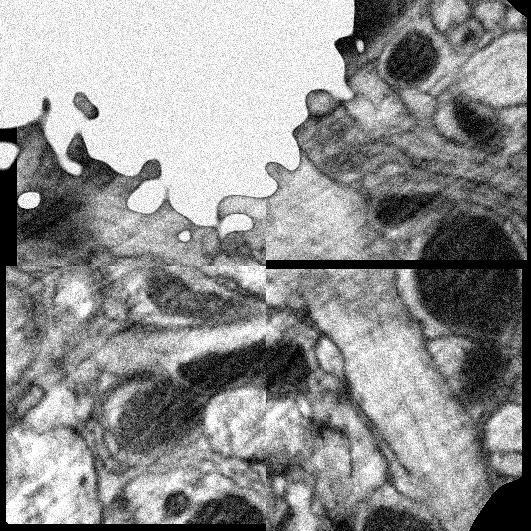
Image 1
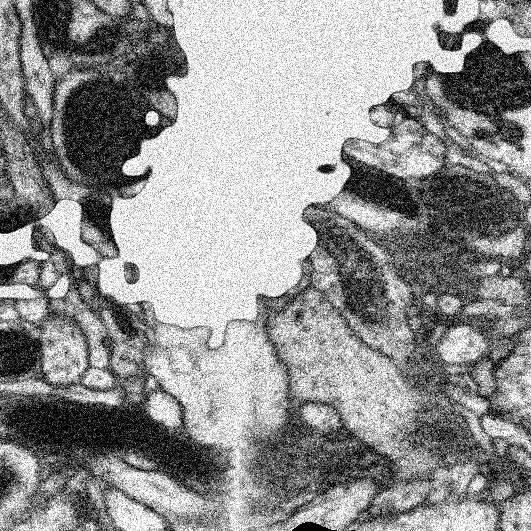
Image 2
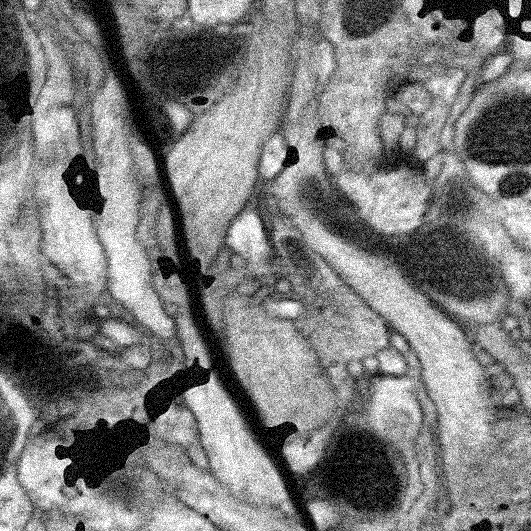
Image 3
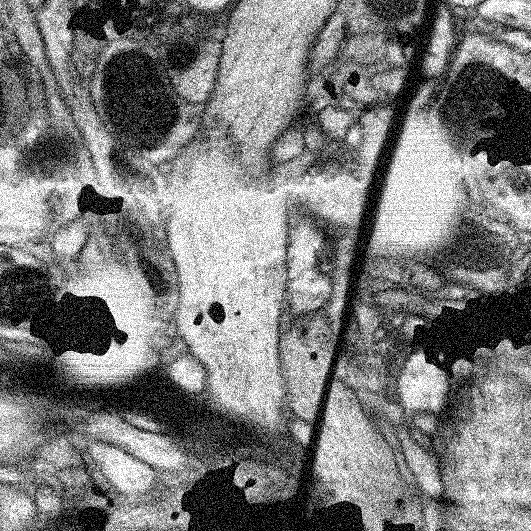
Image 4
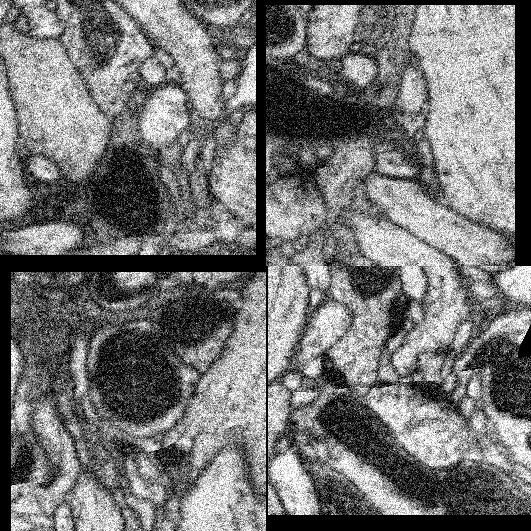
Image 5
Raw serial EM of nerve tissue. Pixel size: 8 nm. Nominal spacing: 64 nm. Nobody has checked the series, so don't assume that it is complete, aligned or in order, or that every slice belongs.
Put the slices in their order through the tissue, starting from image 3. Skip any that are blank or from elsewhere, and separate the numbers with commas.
3, 5, 1, 2, 4

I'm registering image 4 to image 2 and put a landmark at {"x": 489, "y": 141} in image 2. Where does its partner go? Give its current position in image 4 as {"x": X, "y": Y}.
{"x": 498, "y": 188}

